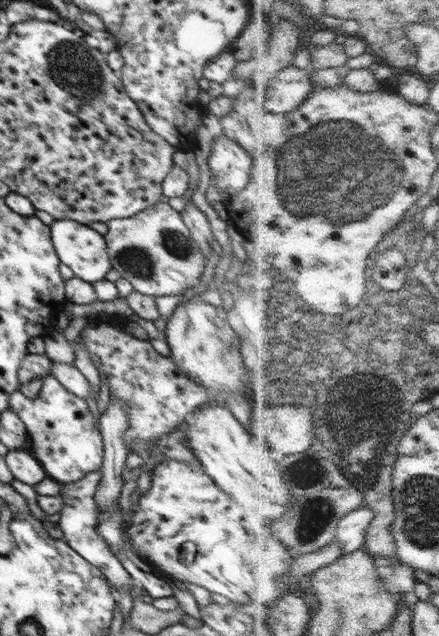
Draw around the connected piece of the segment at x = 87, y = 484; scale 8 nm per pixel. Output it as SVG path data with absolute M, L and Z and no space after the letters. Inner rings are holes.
M100 470L91 473L90 476L86 476L77 482L62 483L58 497L64 501L64 508L58 512L60 513L60 519L57 524L62 529L63 540L70 548L74 549L88 562L98 567L102 571L102 574L106 576L107 580L120 593L122 589L126 589L130 595L132 587L136 583L134 578L128 574L128 570L122 566L119 558L112 554L112 550L108 548L108 542L96 530L96 525L98 525L98 506L94 496L99 482Z

